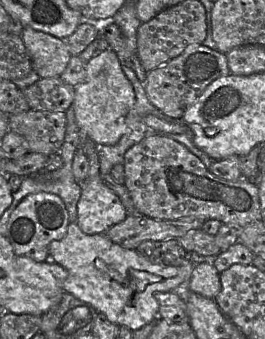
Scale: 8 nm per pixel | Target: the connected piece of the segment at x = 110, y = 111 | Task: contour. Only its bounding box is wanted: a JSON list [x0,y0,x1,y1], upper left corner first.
[73,49,135,145]

